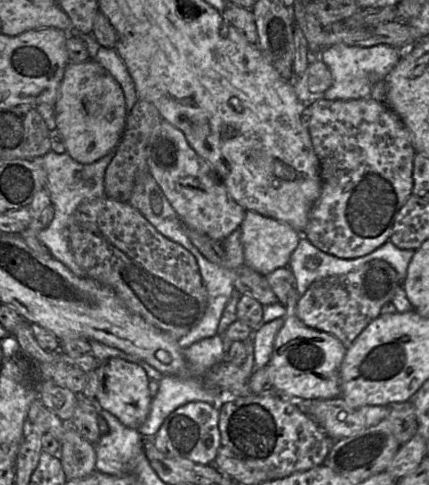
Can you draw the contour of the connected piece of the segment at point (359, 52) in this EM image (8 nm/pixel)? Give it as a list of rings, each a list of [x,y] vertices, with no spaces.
[[[336,44],[323,48],[320,52],[320,59],[328,66],[333,83],[320,99],[354,100],[369,96],[372,87],[386,79],[400,56],[401,52],[398,49],[386,44],[372,47]]]

